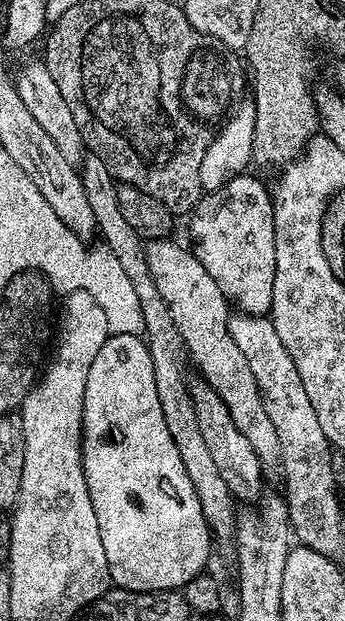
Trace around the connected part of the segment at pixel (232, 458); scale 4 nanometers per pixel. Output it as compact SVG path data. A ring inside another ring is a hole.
M197 382L191 386L191 398L194 400L194 412L197 414L198 431L204 437L205 445L212 454L213 464L217 472L224 478L236 501L243 504L255 504L265 492L263 487L263 463L252 444L233 423L233 418L225 406L225 402L213 392L204 382Z

